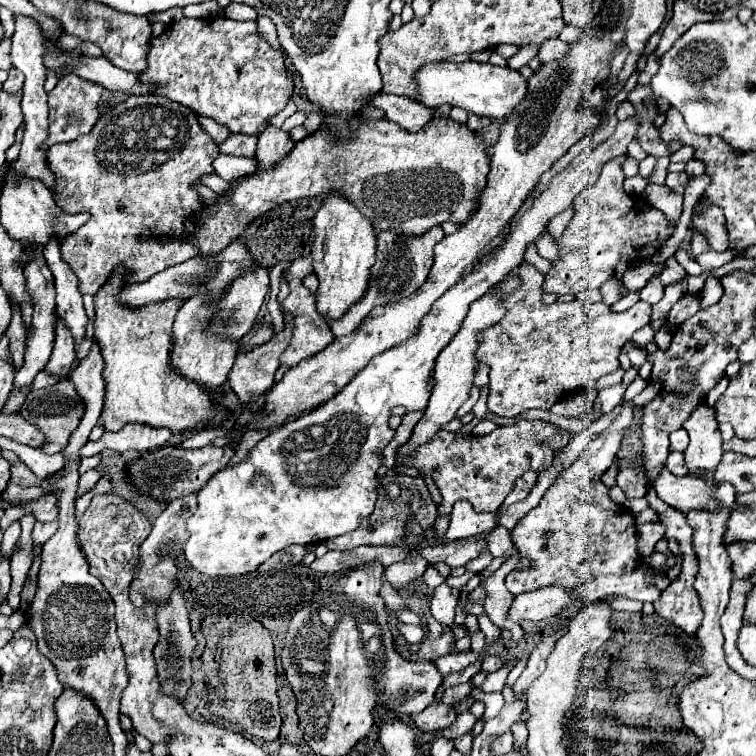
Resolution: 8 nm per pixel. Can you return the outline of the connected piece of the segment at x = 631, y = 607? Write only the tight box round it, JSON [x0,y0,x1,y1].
[606,595,643,612]

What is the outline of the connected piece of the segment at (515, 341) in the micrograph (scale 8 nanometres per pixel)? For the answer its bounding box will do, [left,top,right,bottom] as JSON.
[480,263,652,415]

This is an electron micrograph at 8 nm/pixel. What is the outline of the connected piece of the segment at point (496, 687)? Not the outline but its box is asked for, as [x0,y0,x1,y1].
[480,663,512,693]

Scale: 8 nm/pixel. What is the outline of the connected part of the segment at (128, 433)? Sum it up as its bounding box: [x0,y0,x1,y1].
[80,423,172,457]

